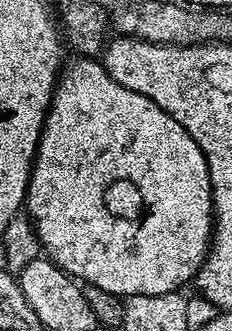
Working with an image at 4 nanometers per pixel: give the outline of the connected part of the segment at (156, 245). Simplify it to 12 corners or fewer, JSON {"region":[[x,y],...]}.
{"region":[[71,106],[27,210],[57,267],[128,298],[202,267],[209,164],[186,127]]}

